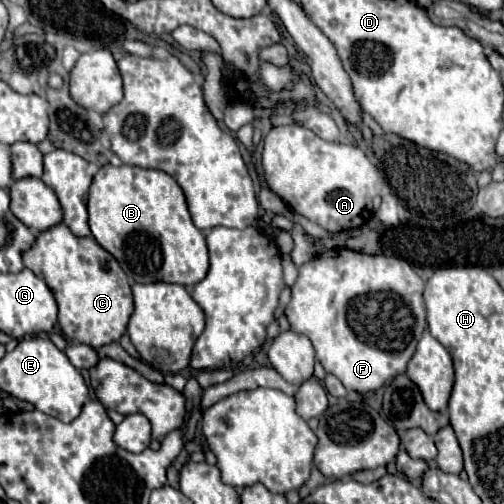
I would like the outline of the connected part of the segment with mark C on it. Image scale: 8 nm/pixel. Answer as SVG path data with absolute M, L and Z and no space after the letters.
M57 223L41 231L35 243L23 251L23 265L51 289L59 305L59 325L67 339L95 349L121 339L133 313L131 285L117 259L93 237L77 237L65 223Z

